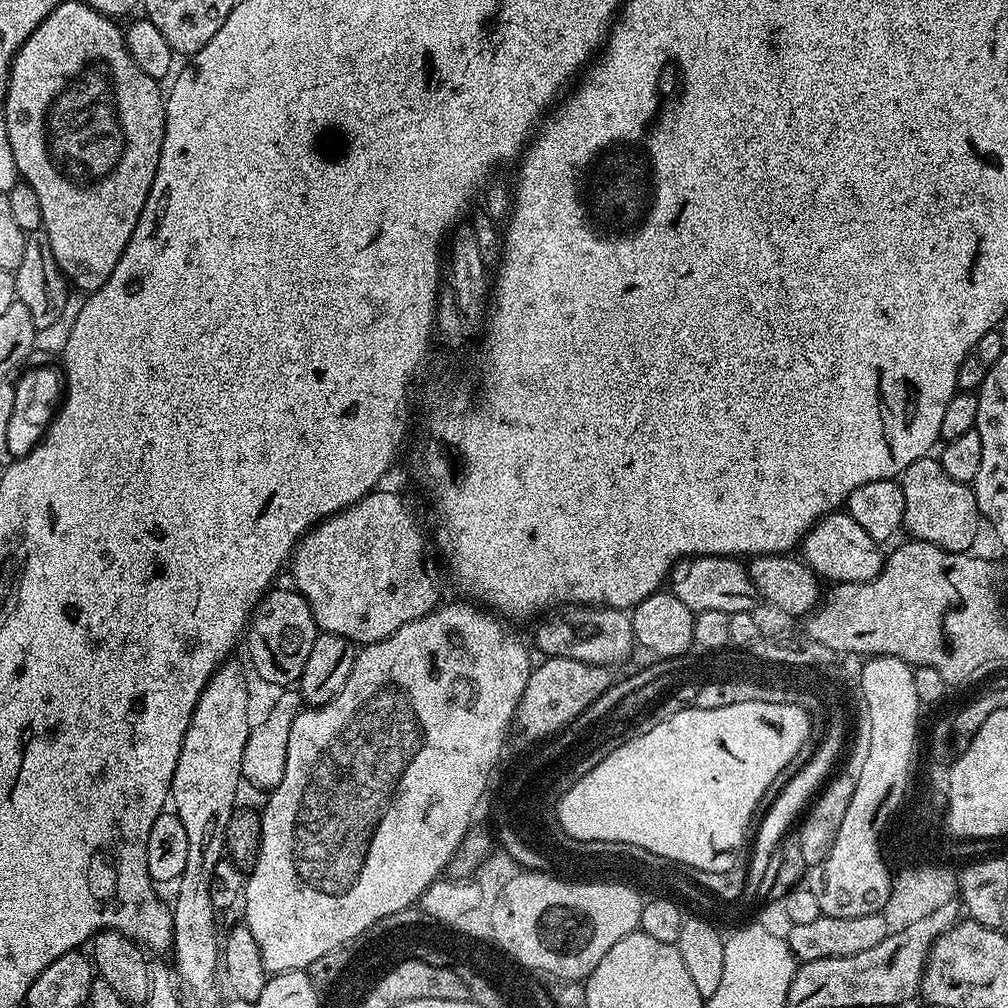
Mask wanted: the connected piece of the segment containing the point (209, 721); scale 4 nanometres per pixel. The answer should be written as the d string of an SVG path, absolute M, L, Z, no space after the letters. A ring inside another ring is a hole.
M232 663L221 664L200 693L172 775L170 804L182 826L186 826L186 838L190 841L186 862L190 866L196 860L210 859L215 848L225 847L232 807L242 785L242 754L250 729L248 684L243 670Z

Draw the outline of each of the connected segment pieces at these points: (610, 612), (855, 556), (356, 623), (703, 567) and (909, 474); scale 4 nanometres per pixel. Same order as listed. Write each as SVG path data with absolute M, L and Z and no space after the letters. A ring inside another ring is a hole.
M564 602L545 611L540 618L536 624L536 644L544 651L545 657L565 656L587 664L617 666L634 649L632 617L622 608Z
M837 510L817 520L811 531L804 536L800 543L800 556L817 577L825 581L828 579L831 583L857 584L870 581L881 572L884 556L878 548L877 541L870 538L847 511Z
M373 490L367 496L361 498L357 504L352 504L348 508L343 508L341 512L335 512L328 519L320 521L316 527L310 529L308 533L300 537L300 543L296 545L290 557L290 572L292 568L292 580L295 591L300 592L310 606L312 616L316 619L316 626L320 632L333 632L339 636L345 636L357 646L367 646L384 640L390 634L394 634L406 622L417 620L433 611L439 605L436 599L436 584L433 583L433 576L429 572L424 571L423 563L423 540L420 540L420 532L417 527L415 516L409 512L406 499L403 495L399 496L396 492L380 492L381 490Z
M698 556L687 563L673 564L670 573L670 590L693 614L702 610L722 610L733 612L752 612L755 609L758 593L747 567L739 559L731 556Z
M936 458L914 461L899 477L898 483L904 495L903 527L906 532L908 528L909 537L922 542L930 542L947 552L968 552L971 549L971 544L975 542L976 535L980 532L980 524L982 528L982 517L978 510L976 493L969 485L954 482L954 478L950 478L950 474L946 474L946 470L942 470L939 459Z

